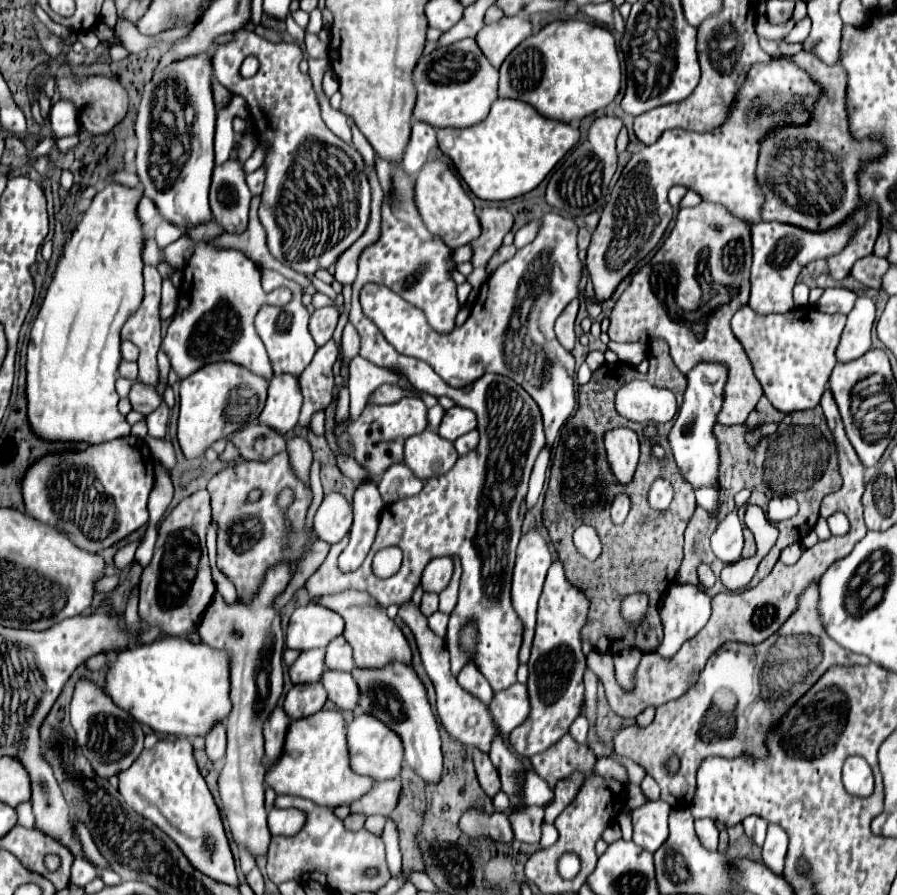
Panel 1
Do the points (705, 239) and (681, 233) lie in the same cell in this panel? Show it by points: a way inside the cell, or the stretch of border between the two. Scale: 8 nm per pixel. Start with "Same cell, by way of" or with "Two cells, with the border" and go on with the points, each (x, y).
Same cell, by way of (693, 234)

